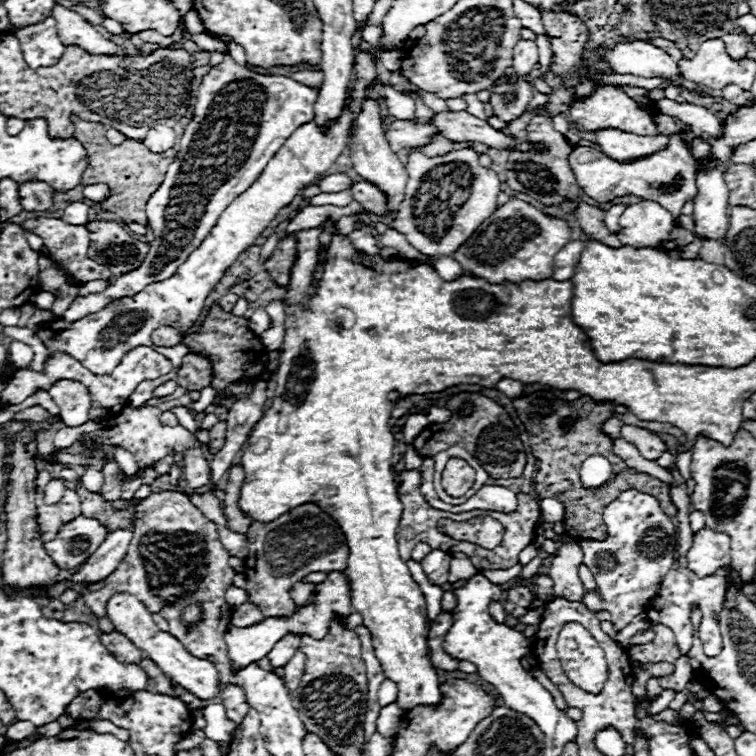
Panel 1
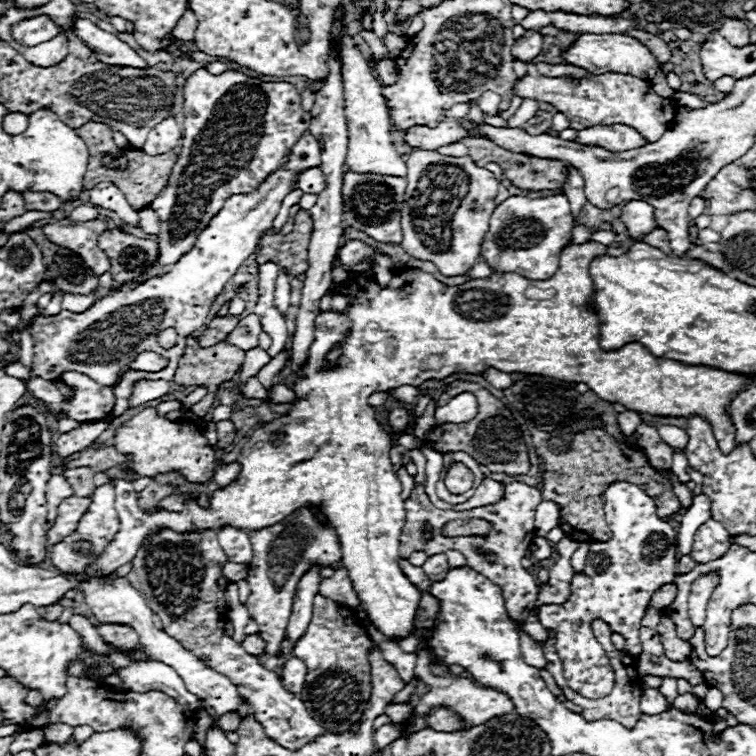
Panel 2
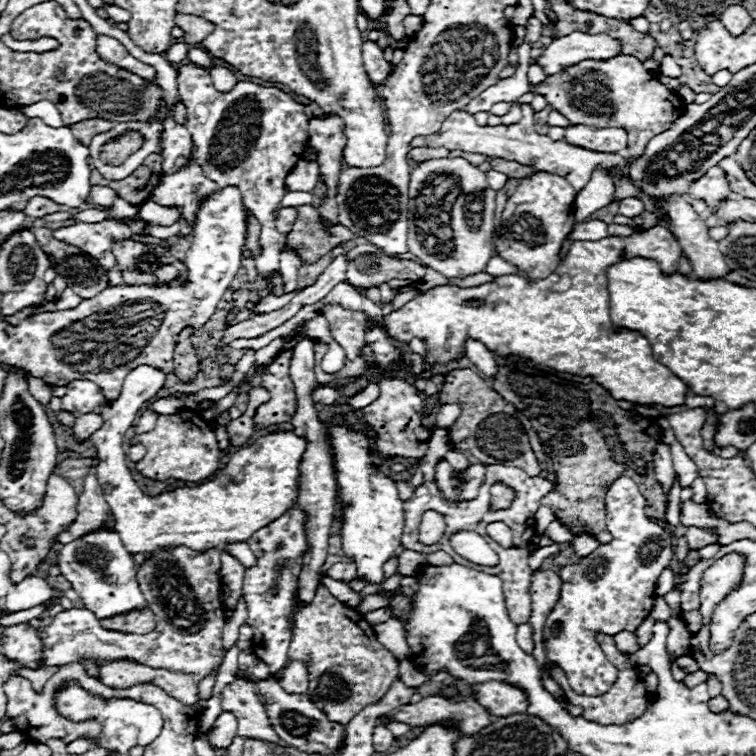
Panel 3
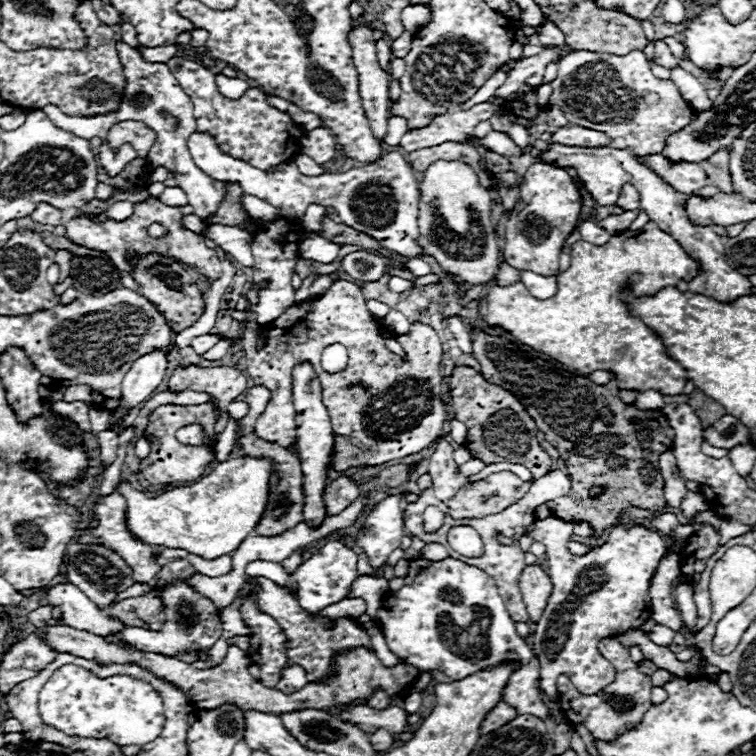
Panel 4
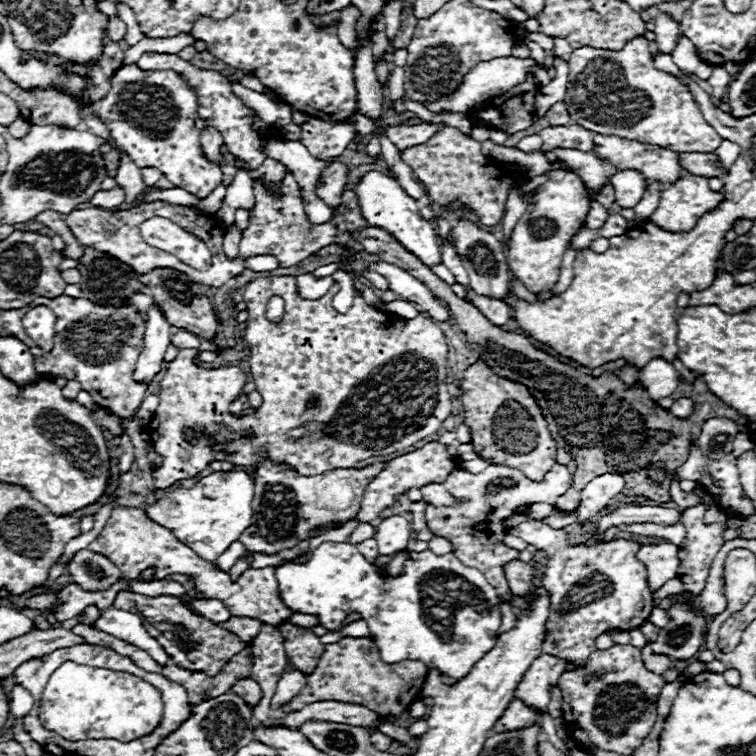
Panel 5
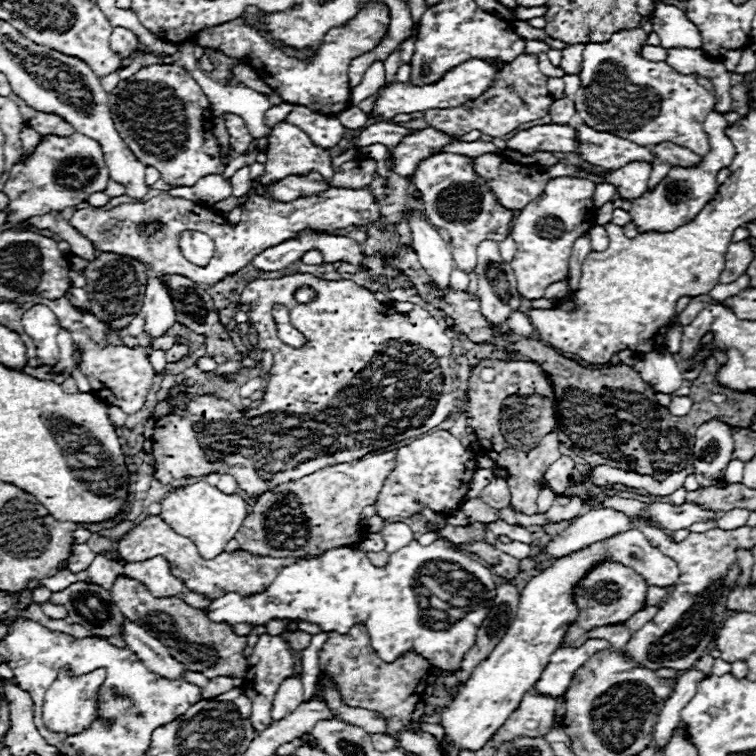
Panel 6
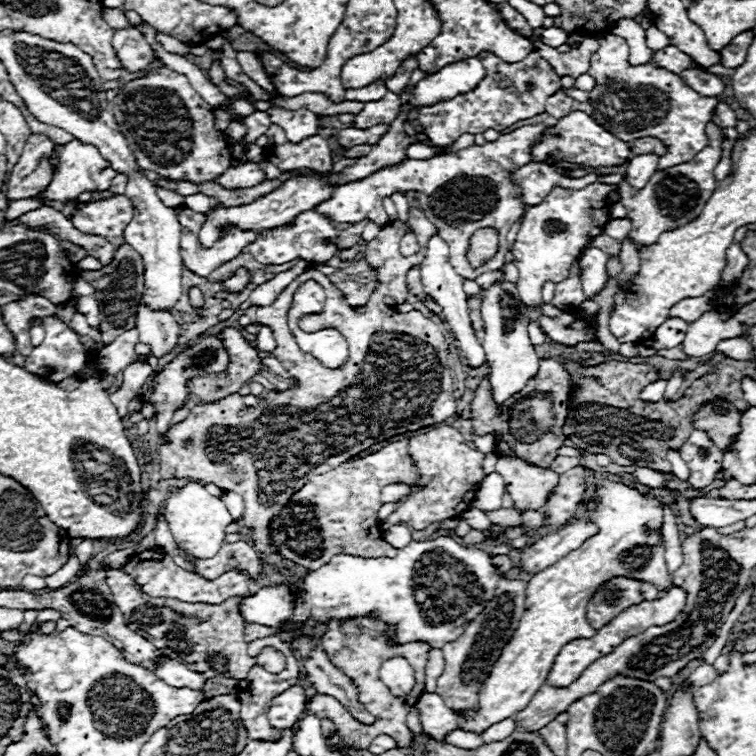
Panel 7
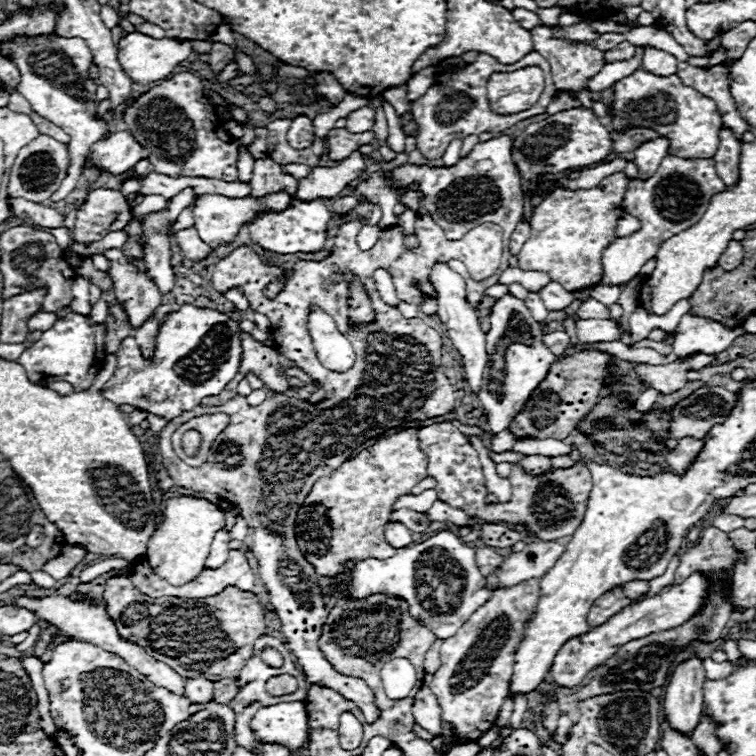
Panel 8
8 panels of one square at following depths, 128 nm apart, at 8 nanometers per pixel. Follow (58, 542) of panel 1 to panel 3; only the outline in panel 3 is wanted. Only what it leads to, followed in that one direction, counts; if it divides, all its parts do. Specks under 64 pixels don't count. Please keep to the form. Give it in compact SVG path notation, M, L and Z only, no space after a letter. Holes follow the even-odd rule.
M100 528L98 532L88 532L86 536L64 544L58 552L56 564L62 572L62 576L72 584L72 588L78 592L84 606L98 616L98 620L108 616L126 614L130 610L142 610L148 608L148 602L144 600L138 582L136 582L136 564L132 556L124 550L118 532ZM244 680L230 682L222 690L222 710L234 712L238 720L238 736L262 738L262 740L270 740L272 744L282 744L272 724L268 722L266 708L258 700L252 684Z

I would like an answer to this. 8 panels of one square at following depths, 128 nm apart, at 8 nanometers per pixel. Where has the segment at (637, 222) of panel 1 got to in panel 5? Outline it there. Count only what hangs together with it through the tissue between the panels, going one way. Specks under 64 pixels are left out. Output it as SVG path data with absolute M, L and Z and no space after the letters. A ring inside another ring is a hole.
M620 170L610 178L614 192L616 192L616 204L622 208L634 208L646 188L646 178L638 170Z

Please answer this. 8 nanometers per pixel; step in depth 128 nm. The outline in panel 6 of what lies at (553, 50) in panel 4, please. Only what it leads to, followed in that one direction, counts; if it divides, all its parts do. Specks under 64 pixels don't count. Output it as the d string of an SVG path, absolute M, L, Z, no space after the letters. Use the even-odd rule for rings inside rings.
M468 60L460 66L456 66L454 70L450 70L440 82L436 84L430 84L430 86L408 86L408 84L392 84L388 88L384 88L380 92L380 98L376 100L376 106L374 110L380 114L380 116L386 116L386 118L392 118L400 112L406 112L406 114L412 114L412 112L426 112L430 108L456 108L458 104L464 104L466 100L476 100L478 96L482 96L482 92L486 92L486 88L492 86L494 82L494 76L498 74L502 64L498 66L492 66L488 64L486 60ZM548 78L547 88L554 99L564 98L564 82L561 78Z

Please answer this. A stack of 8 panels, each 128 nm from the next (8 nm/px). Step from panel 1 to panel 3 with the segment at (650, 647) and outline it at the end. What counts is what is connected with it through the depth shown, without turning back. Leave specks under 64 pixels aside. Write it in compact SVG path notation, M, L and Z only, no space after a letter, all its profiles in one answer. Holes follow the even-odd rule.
M626 476L616 478L606 492L606 526L612 534L612 542L600 544L590 556L582 558L580 564L562 566L558 570L562 578L562 594L558 604L546 618L546 626L544 626L546 662L548 666L558 664L566 672L572 690L578 694L602 696L616 682L616 668L606 660L600 646L596 646L594 636L596 632L606 632L606 634L616 634L622 630L636 632L636 628L646 620L646 616L650 614L650 608L654 606L658 576L666 566L670 566L674 558L672 536L664 528L654 524L644 514L644 508L646 508L646 498L640 494L638 486ZM672 616L670 622L666 622L668 628L670 628L670 634L668 634L668 642L666 642L666 650L670 656L684 656L686 650L690 648L690 639L692 634L684 628L682 620Z

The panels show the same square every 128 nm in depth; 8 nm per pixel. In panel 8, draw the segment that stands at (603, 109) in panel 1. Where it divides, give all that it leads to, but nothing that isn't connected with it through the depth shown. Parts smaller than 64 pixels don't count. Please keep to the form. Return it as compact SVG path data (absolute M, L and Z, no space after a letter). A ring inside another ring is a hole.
M620 42L618 46L614 46L614 48L604 52L604 58L606 58L608 64L610 62L618 62L618 60L628 60L632 56L634 56L634 46L630 42ZM636 70L614 84L614 96L608 102L610 130L622 132L626 128L652 128L670 140L668 154L680 158L712 158L718 150L718 130L722 126L716 102L704 98L700 92L682 84L674 76L656 76L646 70Z

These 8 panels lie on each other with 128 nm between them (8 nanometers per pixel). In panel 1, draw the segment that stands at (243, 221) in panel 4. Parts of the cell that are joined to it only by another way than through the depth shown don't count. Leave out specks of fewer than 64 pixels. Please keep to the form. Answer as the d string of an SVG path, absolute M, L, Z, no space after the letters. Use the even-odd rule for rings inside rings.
M288 236L288 238L278 242L276 250L268 258L268 262L264 264L264 268L270 274L270 278L278 286L286 286L288 284L288 280L290 280L290 268L294 264L294 256L296 256L296 236Z

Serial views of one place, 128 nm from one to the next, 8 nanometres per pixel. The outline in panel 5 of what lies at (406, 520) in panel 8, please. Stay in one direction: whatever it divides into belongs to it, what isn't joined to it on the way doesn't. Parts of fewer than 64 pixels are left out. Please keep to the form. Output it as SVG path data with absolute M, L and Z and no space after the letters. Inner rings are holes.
M428 442L428 444L424 444L422 448L418 448L414 452L408 452L408 454L402 454L402 456L390 460L388 468L384 468L368 484L368 488L366 488L366 492L362 496L360 510L358 510L358 514L354 518L360 520L360 522L370 522L370 520L378 518L378 514L384 508L388 508L388 506L394 504L394 500L396 500L398 494L406 492L408 488L422 488L422 486L426 486L430 482L444 482L444 478L448 476L448 472L452 468L458 468L458 460L454 456L450 456L448 450L440 442Z

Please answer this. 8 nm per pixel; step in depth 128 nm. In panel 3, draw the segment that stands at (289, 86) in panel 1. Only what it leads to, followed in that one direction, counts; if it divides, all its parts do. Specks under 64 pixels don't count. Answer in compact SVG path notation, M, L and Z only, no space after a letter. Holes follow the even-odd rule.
M184 64L178 70L178 98L186 104L186 128L192 134L192 160L186 162L176 174L164 176L160 184L154 188L150 200L168 206L178 208L178 212L186 218L188 224L196 224L196 212L198 204L214 194L220 188L236 186L244 198L246 208L252 210L252 214L262 224L262 256L256 258L256 270L260 276L272 274L278 270L280 250L286 242L286 236L280 234L274 226L274 210L284 198L284 178L290 174L290 170L296 166L296 162L302 158L306 146L308 146L308 116L304 114L304 104L298 104L292 96L288 96L280 88L266 88L254 82L236 82L236 86L230 92L218 92L210 80L208 70L196 68L192 64ZM66 288L66 290L64 290L64 294L62 294L62 298L60 298L60 300L58 300L58 304L56 304L56 310L76 308L80 302L82 302L82 298L80 298L76 292L72 292L70 288Z

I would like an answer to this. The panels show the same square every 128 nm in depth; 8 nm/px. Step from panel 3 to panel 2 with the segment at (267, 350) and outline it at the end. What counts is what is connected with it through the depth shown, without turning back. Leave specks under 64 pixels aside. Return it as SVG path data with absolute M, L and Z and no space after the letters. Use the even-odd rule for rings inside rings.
M252 348L246 352L246 360L240 368L240 380L246 382L250 376L256 376L260 372L262 366L266 366L270 362L270 356L266 354L266 350L262 348Z

